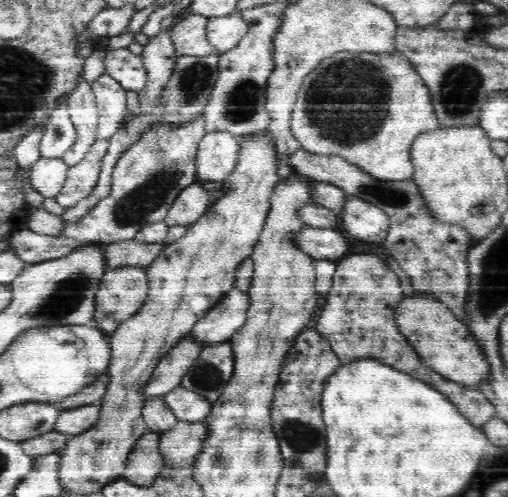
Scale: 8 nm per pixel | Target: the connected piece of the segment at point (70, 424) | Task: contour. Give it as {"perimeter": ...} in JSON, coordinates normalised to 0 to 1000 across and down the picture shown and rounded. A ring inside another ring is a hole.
{"perimeter":[[[193,813],[165,815],[154,821],[120,825],[112,841],[110,865],[122,873],[152,875],[177,865],[199,837]]]}

